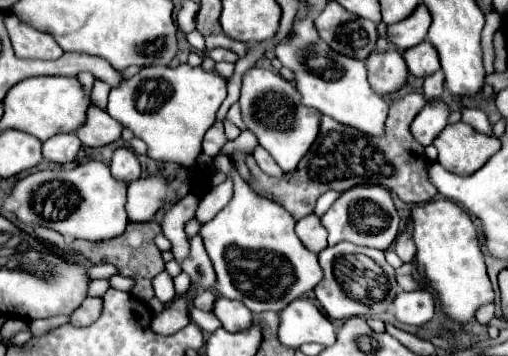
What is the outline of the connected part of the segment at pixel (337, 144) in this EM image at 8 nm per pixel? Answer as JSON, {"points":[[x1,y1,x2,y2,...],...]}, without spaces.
{"points":[[409,93,401,99,393,99,389,117,385,121,383,137,359,133,357,129,339,125,337,121,331,121,331,117,323,115,319,125,319,137,315,139,315,145,311,145,311,149,301,159,295,171,285,173,283,177,271,177,259,169,253,155,247,157,247,167,253,175,251,189,259,195,275,195,295,219,313,213,315,201,321,193,329,189,341,193,355,185,383,185,407,203,425,203,427,193,437,193,435,185,431,185,427,177,427,165,431,161,425,155,425,147,419,145,409,131,409,125,413,123,415,115,425,107,425,103,427,99,421,93]]}

